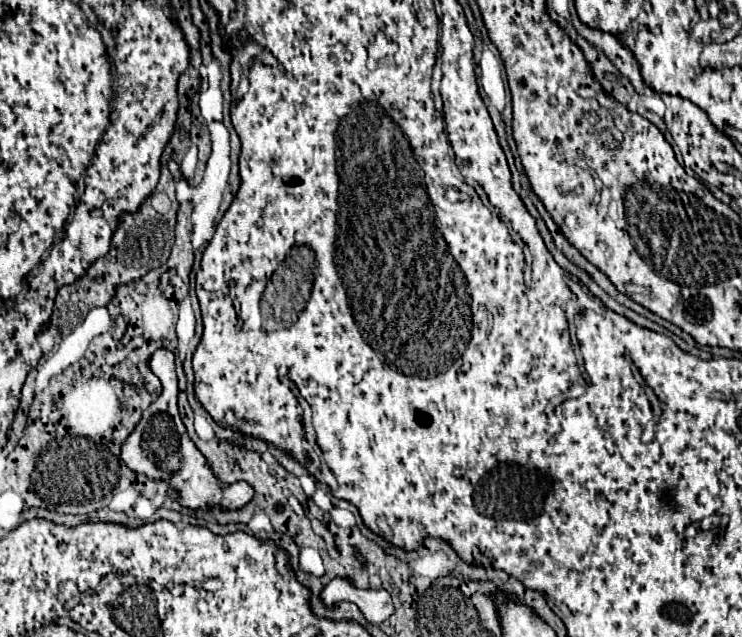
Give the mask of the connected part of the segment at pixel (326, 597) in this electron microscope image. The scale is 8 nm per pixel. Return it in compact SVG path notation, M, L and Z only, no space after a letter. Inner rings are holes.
M335 578L331 580L325 590L321 592L321 598L327 606L333 606L335 602L341 602L341 600L351 600L351 598L359 598L361 590L357 590L353 584L349 584L347 580L343 578Z

